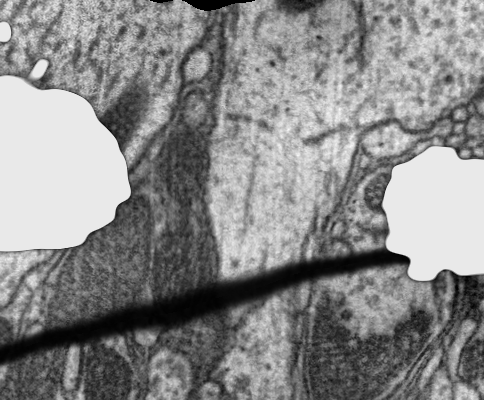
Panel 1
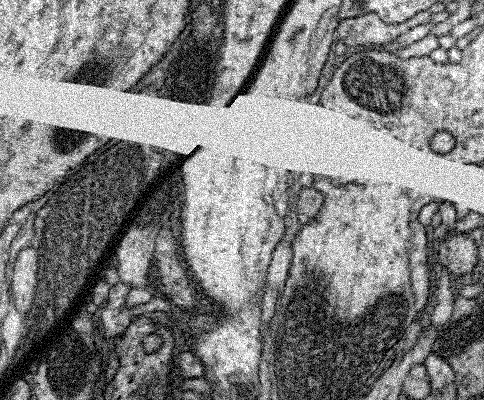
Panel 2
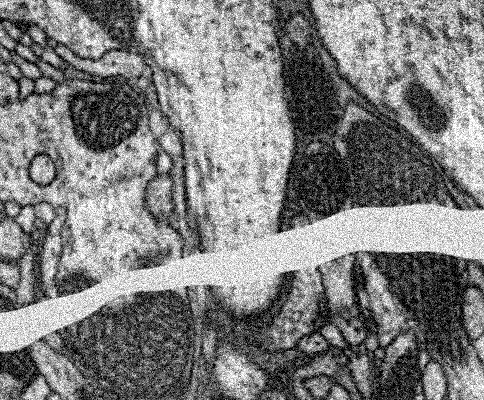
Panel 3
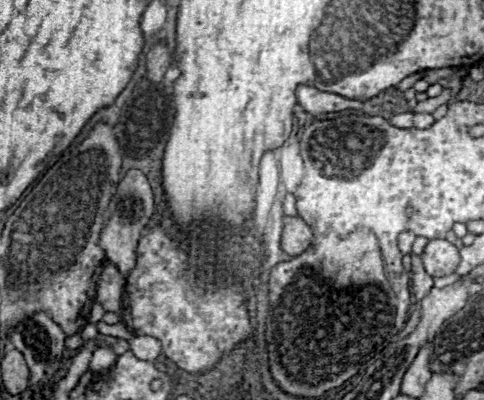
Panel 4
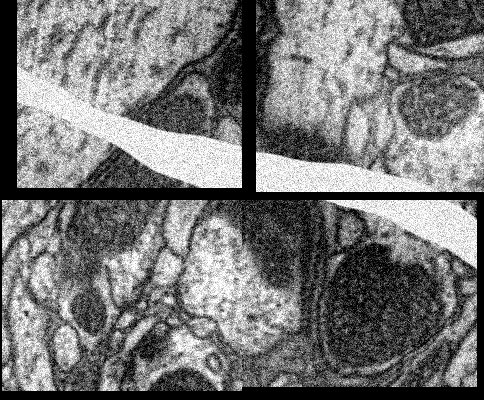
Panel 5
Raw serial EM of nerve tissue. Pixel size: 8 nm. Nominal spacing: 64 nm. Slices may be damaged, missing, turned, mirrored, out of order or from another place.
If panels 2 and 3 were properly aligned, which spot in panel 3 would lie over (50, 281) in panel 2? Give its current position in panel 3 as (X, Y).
(452, 316)

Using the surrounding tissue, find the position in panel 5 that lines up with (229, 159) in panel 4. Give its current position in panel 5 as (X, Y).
(318, 118)

